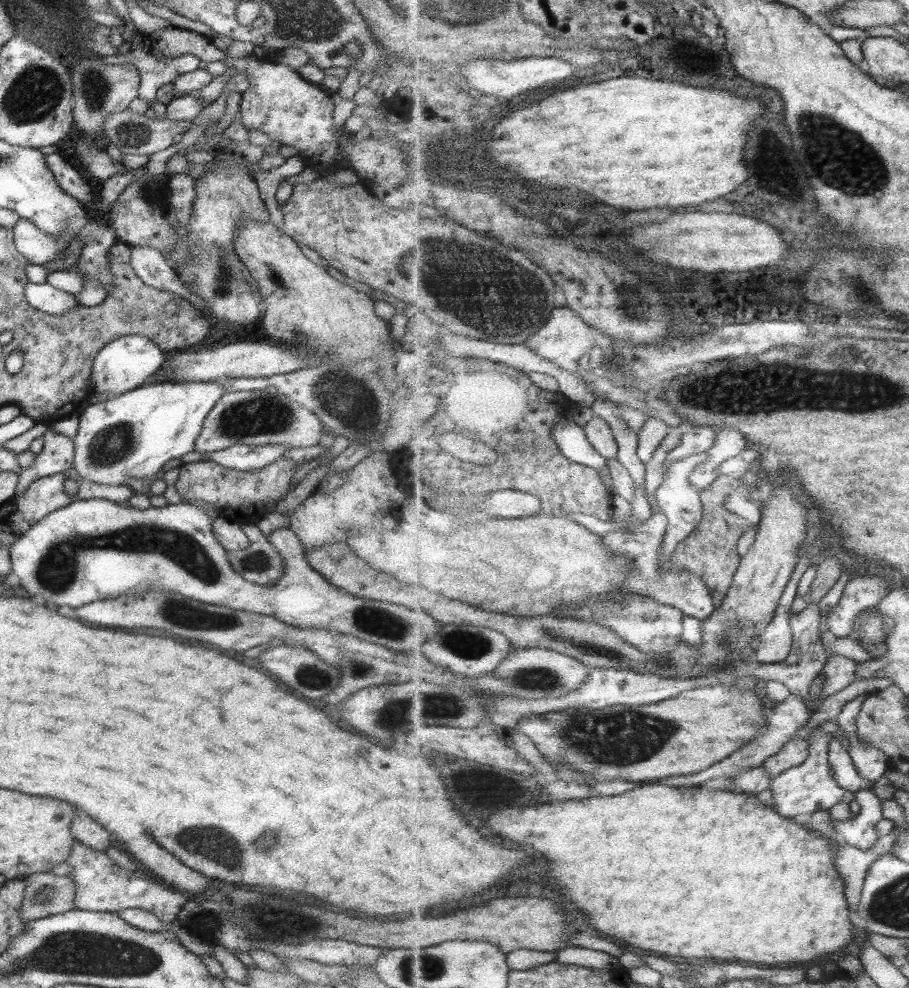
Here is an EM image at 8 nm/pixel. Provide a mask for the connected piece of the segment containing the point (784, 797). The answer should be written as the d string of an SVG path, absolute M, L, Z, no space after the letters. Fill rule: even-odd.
M819 731L810 738L810 755L803 764L786 770L775 780L772 780L770 790L771 798L774 800L773 808L783 817L792 818L800 814L813 816L814 814L827 813L841 800L847 803L856 800L854 790L843 788L834 780L830 771L832 768L829 758L829 745L833 738L823 734L823 731Z

